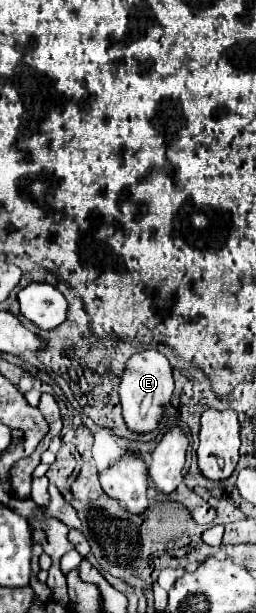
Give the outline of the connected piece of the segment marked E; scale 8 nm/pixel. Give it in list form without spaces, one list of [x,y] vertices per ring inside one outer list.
[[[143,351],[133,355],[127,361],[125,375],[119,385],[119,397],[123,405],[123,419],[129,431],[133,433],[149,433],[159,427],[159,421],[163,419],[163,409],[171,403],[173,397],[173,375],[171,367],[165,355],[159,351]]]

